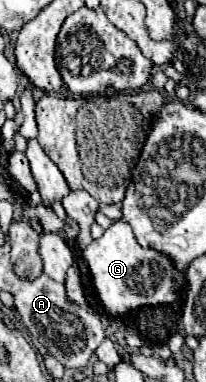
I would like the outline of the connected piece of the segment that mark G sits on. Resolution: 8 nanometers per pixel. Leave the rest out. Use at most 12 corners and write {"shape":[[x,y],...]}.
{"shape":[[115,221],[83,257],[109,315],[173,303],[185,285],[163,253]]}

